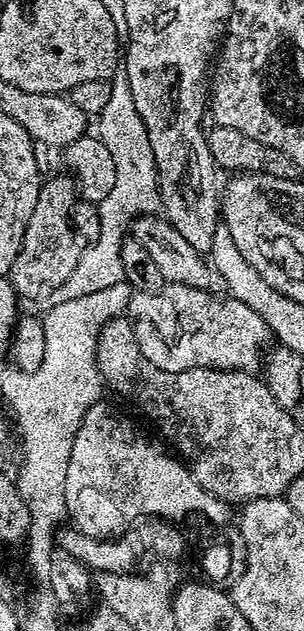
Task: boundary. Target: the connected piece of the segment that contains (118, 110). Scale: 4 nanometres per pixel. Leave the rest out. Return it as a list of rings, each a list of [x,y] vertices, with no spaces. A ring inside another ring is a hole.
[[[117,72],[110,81],[110,101],[100,113],[98,137],[102,144],[106,144],[106,148],[110,148],[110,156],[114,156],[114,188],[110,188],[110,196],[106,196],[106,200],[98,204],[100,234],[89,245],[82,260],[78,260],[78,268],[74,268],[74,272],[66,279],[66,284],[62,284],[62,288],[55,290],[46,299],[48,306],[57,306],[65,300],[75,300],[78,296],[87,296],[90,292],[99,292],[101,288],[110,288],[110,284],[121,282],[124,277],[123,270],[116,263],[120,261],[120,248],[126,241],[126,227],[137,216],[152,216],[161,209],[154,152],[150,152],[150,136],[146,136],[142,118],[134,108],[134,96],[130,96],[128,78],[123,72]],[[111,262],[112,266],[108,266]]]

